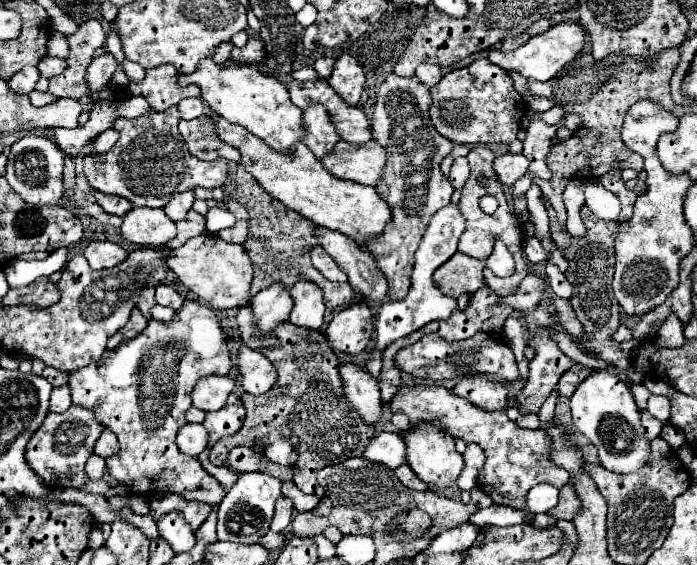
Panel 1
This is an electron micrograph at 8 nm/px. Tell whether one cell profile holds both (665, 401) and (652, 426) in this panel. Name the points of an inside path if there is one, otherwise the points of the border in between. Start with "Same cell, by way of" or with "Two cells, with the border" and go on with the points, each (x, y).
Two cells, with the border (647, 410), (649, 411), (649, 414), (653, 416), (653, 418), (657, 418), (657, 420), (660, 420), (664, 423)

